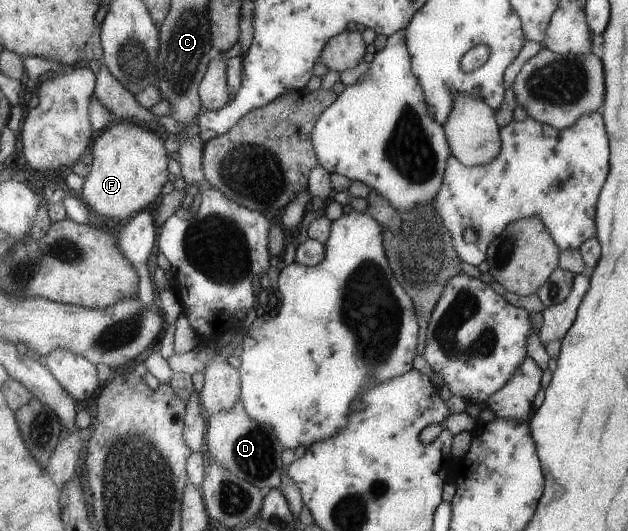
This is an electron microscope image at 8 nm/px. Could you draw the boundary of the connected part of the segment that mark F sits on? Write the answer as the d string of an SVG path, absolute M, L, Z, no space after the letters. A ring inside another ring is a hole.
M123 121L111 124L93 143L92 156L81 200L105 219L126 222L125 218L147 208L167 182L167 152L161 138L135 124Z

